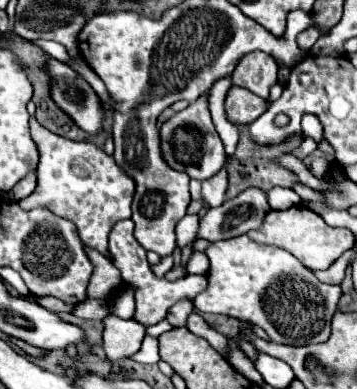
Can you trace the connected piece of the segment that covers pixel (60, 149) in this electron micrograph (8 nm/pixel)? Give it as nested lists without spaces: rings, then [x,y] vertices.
[[[31,100],[27,104],[30,115],[31,139],[39,151],[39,167],[37,167],[37,189],[21,199],[21,207],[45,207],[55,215],[69,219],[77,225],[79,237],[83,245],[97,249],[105,257],[107,251],[107,237],[113,225],[121,219],[131,217],[131,199],[135,193],[135,181],[121,171],[111,155],[107,155],[101,147],[91,141],[71,141],[61,135],[55,135],[41,127],[35,117],[36,105]]]

